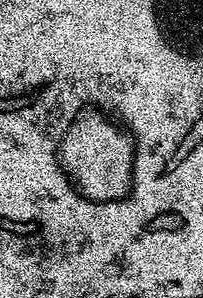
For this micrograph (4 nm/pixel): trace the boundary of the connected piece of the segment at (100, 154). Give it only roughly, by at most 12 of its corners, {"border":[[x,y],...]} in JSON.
{"border":[[85,111],[65,133],[62,168],[89,201],[124,200],[132,137]]}

